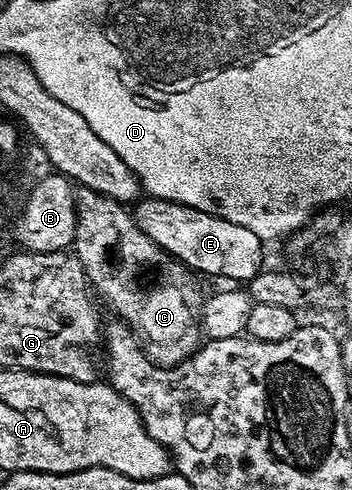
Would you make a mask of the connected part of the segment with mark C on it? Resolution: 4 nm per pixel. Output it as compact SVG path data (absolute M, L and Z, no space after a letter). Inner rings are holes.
M79 186L75 190L73 253L78 258L94 293L96 295L99 293L107 301L108 308L115 313L112 315L134 332L146 354L159 366L175 366L194 353L201 340L198 318L201 314L203 295L201 296L196 284L189 278L191 276L183 270L165 275L154 290L146 290L139 284L135 279L139 274L138 271L145 269L146 266L155 266L161 260L164 261L165 255L157 244L153 244L153 240L149 240L149 236L145 236L145 232L137 228L132 211L124 203Z

